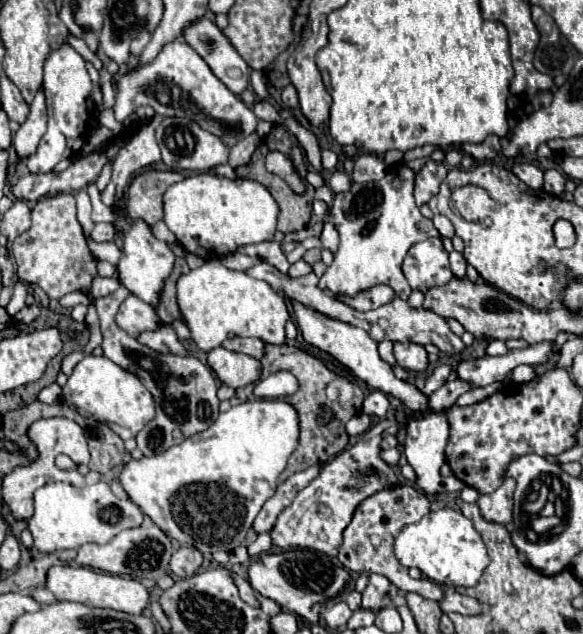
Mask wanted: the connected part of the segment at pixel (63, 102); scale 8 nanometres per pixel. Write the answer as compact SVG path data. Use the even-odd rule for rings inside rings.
M63 44L47 58L43 90L47 98L49 122L47 122L47 132L41 138L35 154L27 158L27 168L31 172L51 172L61 160L65 160L67 156L69 158L75 156L83 148L85 140L91 136L89 132L97 126L97 118L95 118L97 112L91 98L93 82L87 74L85 60L69 44ZM67 140L69 140L69 154L67 154Z

